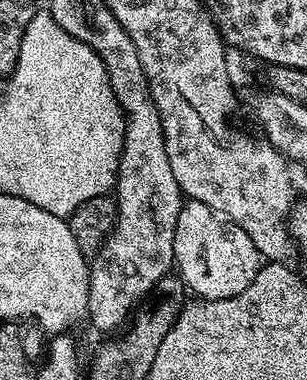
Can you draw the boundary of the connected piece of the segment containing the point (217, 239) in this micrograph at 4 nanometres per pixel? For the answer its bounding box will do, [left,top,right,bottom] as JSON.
[174,200,263,300]

